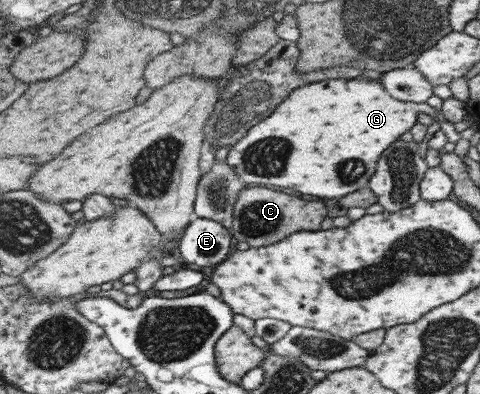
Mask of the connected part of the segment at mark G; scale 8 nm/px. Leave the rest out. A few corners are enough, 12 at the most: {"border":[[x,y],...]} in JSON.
{"border":[[380,79],[295,89],[229,150],[248,185],[328,199],[368,185],[430,116]]}

